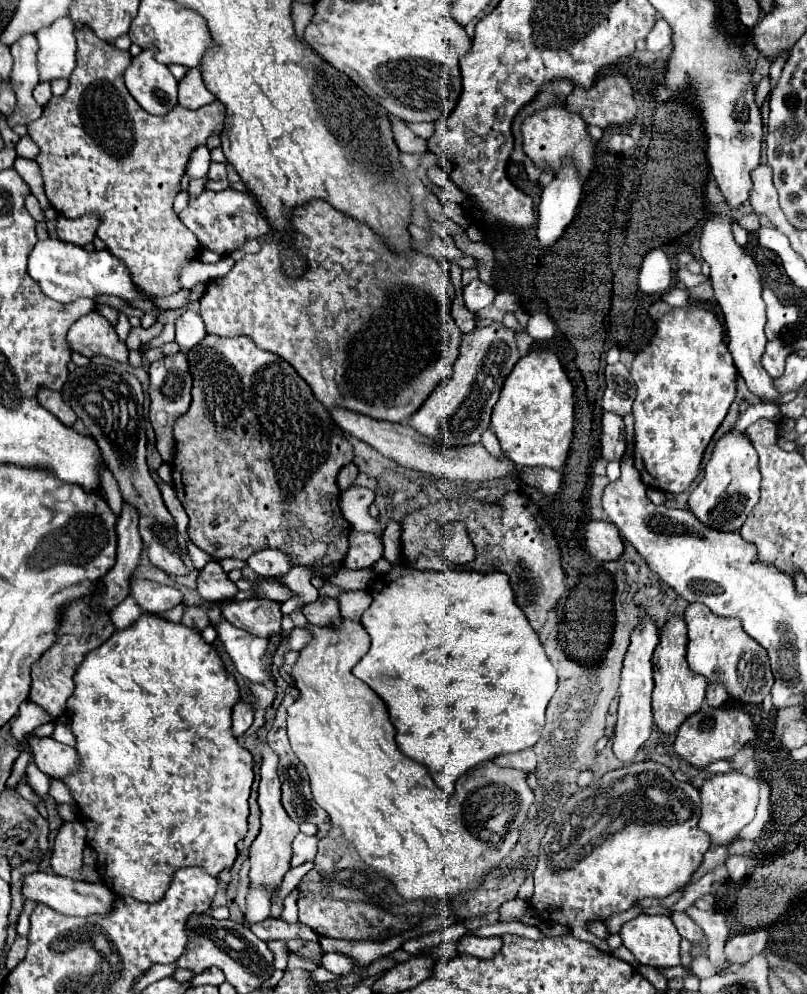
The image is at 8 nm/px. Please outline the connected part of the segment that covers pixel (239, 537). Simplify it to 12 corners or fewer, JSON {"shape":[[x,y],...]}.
{"shape":[[208,334],[172,486],[214,558],[340,566],[352,444],[280,356]]}

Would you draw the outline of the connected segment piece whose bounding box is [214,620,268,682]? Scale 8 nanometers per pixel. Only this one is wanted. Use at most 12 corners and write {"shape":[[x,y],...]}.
{"shape":[[214,628],[238,672],[264,682],[268,642],[234,628]]}

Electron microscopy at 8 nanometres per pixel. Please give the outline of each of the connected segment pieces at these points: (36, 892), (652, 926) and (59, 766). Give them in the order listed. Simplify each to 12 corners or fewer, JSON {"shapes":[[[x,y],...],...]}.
{"shapes":[[[34,872],[24,898],[66,916],[102,916],[114,896],[102,882]],[[640,914],[620,938],[640,964],[680,964],[670,916]],[[28,736],[36,766],[66,778],[78,764],[74,748],[54,738]]]}

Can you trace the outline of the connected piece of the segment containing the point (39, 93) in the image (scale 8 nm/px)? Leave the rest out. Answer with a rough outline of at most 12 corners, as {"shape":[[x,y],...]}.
{"shape":[[50,82],[34,88],[34,98],[42,106],[52,98]]}

